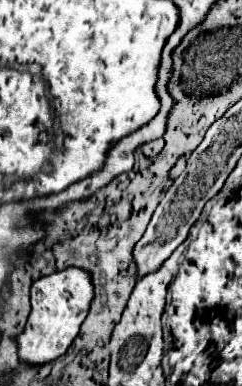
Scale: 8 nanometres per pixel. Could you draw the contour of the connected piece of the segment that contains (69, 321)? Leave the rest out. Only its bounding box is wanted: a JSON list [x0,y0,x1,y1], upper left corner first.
[17,267,93,365]

